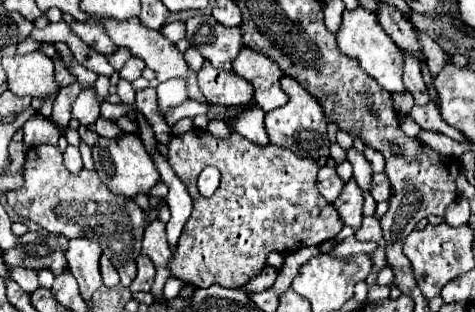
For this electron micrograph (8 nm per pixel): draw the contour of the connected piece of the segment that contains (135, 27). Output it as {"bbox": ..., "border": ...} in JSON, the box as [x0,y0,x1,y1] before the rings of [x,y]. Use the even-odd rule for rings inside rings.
{"bbox":[104,18,208,104],"border":[[[108,18],[108,22],[104,22],[104,30],[108,30],[108,36],[112,38],[112,42],[116,42],[116,46],[124,46],[132,52],[132,56],[142,58],[146,62],[146,66],[156,72],[156,78],[160,82],[170,80],[170,78],[182,78],[182,80],[186,80],[186,86],[188,86],[188,98],[208,104],[196,84],[196,72],[192,68],[188,68],[182,52],[178,52],[176,46],[170,40],[166,40],[160,30],[150,30],[150,28],[142,26],[138,18],[130,18],[128,22],[112,22],[112,18]]]}

